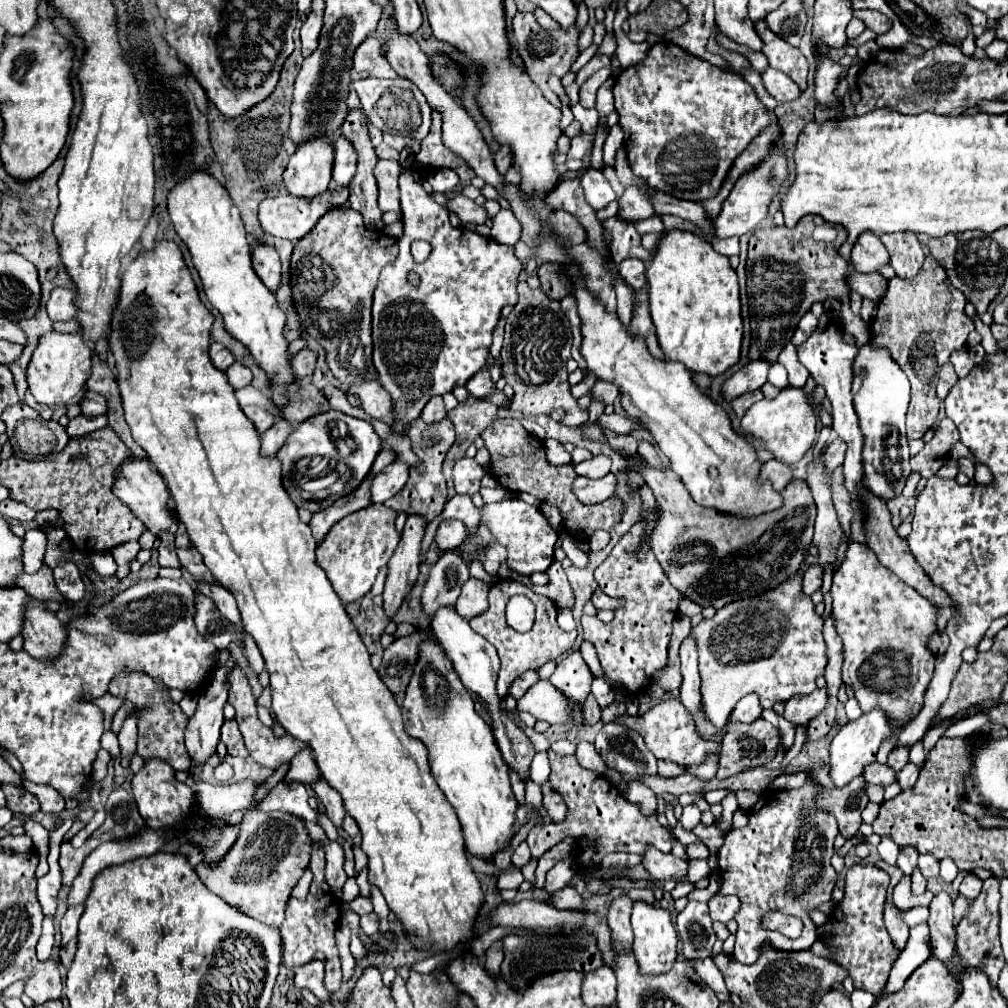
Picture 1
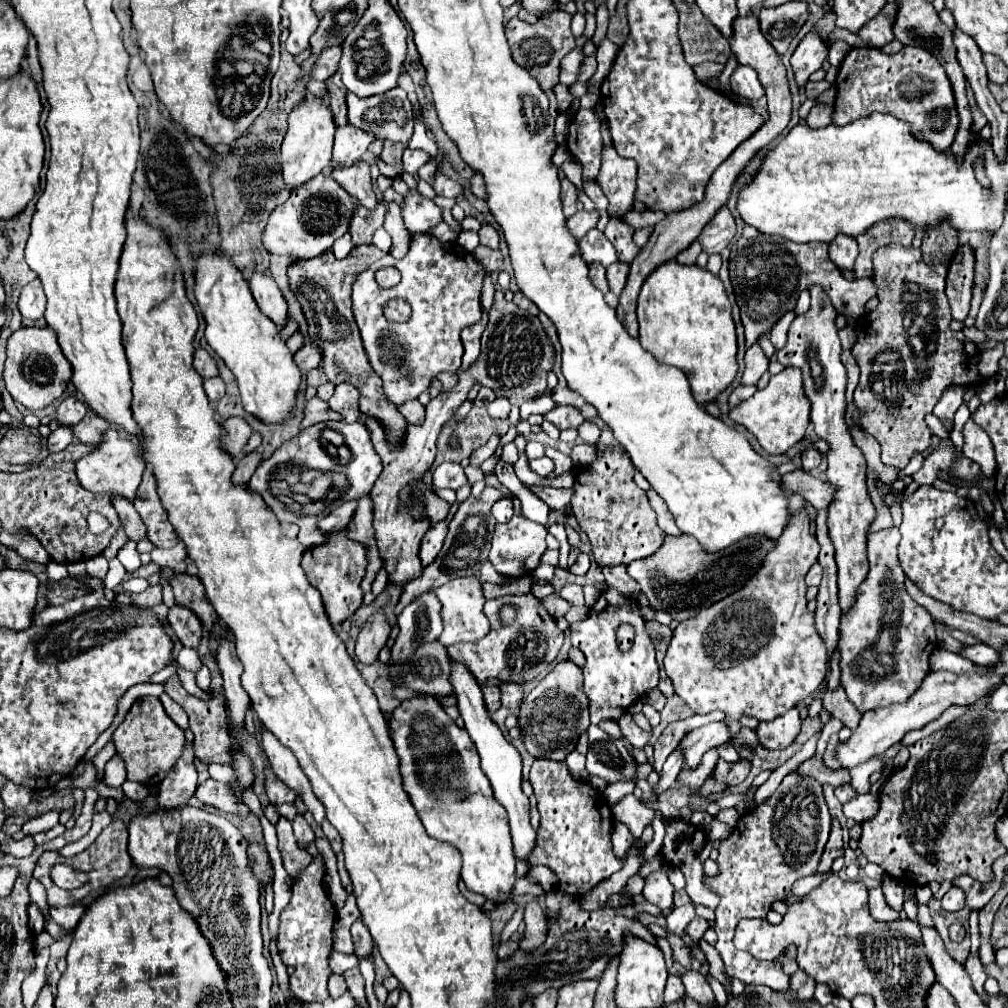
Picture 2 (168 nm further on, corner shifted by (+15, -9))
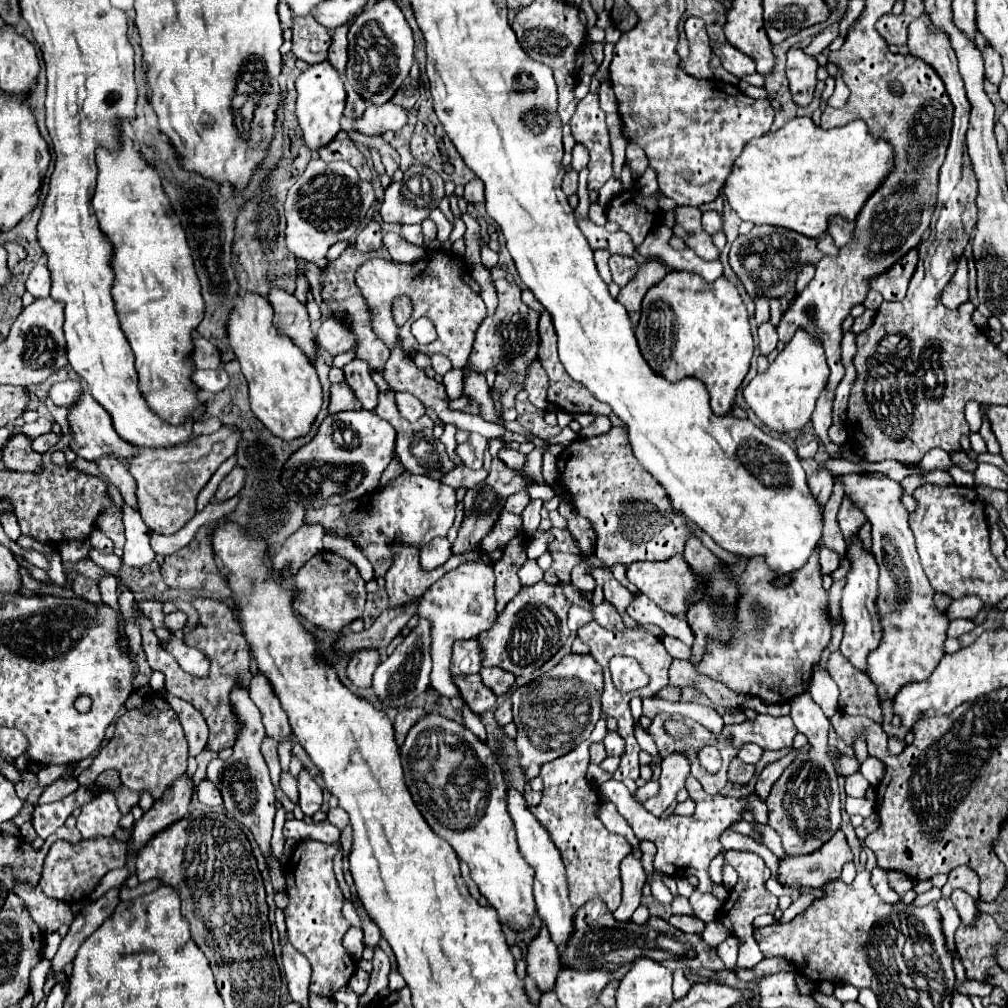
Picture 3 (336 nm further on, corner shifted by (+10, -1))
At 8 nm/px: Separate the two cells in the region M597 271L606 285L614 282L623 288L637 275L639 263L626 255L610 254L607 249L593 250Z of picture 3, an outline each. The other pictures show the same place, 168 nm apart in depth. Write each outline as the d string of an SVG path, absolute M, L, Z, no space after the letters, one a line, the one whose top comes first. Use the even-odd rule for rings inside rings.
M601 248L593 250L595 266L600 278L602 278L602 281L604 281L606 285L610 285L610 283L612 283L611 272L609 269L609 257L611 257L611 254L607 251L607 249Z
M611 254L609 257L609 269L612 282L623 288L637 275L639 263L626 255Z

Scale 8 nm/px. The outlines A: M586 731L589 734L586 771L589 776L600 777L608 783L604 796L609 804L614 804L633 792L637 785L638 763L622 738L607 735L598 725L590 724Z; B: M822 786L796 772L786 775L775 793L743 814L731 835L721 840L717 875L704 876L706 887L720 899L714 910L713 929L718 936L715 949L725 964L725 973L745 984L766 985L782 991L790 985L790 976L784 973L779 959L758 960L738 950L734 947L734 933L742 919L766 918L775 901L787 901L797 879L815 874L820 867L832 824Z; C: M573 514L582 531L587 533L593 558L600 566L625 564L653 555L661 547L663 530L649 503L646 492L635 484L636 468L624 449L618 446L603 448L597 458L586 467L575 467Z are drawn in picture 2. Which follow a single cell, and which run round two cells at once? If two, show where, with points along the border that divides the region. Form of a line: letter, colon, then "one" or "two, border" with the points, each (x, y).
A: two, border (608, 784), (610, 782), (627, 781), (633, 786)
B: one
C: one

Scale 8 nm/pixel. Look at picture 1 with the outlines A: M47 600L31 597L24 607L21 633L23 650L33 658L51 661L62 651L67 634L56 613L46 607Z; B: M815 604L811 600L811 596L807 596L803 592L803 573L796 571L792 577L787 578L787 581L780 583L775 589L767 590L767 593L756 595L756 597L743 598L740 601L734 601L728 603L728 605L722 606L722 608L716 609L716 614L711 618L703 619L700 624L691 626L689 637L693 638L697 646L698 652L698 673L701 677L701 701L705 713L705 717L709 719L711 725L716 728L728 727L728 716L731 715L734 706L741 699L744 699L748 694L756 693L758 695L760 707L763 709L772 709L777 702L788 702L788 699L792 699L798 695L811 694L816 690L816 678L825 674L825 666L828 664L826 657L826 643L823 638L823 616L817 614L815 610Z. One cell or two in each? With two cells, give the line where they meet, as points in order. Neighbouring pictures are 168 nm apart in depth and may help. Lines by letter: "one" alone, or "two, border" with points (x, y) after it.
A: one
B: one

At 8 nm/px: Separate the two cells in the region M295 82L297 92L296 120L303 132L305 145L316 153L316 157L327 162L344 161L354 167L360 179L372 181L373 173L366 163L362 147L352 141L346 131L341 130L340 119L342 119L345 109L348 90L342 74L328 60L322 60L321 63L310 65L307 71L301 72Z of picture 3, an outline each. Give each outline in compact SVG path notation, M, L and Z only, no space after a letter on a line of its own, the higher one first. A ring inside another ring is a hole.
M322 60L321 63L310 65L307 71L298 75L295 82L297 124L303 132L305 145L311 151L317 153L318 149L330 143L341 130L340 119L342 119L345 109L348 87L346 87L342 74L328 60Z
M340 130L330 143L318 149L316 157L327 162L332 162L333 160L344 161L354 167L360 179L372 181L373 173L371 173L371 169L366 163L367 160L361 148L358 143L350 139L346 131Z

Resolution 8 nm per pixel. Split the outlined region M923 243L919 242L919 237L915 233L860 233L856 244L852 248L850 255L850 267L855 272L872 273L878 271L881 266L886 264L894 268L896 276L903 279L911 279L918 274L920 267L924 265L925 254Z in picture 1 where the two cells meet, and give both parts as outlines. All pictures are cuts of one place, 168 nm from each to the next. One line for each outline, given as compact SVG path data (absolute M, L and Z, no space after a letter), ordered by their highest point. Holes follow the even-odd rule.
M860 233L851 252L849 263L855 272L872 273L889 264L886 247L874 233Z
M883 233L880 241L889 255L889 265L894 268L896 276L911 279L924 265L923 243L915 233Z

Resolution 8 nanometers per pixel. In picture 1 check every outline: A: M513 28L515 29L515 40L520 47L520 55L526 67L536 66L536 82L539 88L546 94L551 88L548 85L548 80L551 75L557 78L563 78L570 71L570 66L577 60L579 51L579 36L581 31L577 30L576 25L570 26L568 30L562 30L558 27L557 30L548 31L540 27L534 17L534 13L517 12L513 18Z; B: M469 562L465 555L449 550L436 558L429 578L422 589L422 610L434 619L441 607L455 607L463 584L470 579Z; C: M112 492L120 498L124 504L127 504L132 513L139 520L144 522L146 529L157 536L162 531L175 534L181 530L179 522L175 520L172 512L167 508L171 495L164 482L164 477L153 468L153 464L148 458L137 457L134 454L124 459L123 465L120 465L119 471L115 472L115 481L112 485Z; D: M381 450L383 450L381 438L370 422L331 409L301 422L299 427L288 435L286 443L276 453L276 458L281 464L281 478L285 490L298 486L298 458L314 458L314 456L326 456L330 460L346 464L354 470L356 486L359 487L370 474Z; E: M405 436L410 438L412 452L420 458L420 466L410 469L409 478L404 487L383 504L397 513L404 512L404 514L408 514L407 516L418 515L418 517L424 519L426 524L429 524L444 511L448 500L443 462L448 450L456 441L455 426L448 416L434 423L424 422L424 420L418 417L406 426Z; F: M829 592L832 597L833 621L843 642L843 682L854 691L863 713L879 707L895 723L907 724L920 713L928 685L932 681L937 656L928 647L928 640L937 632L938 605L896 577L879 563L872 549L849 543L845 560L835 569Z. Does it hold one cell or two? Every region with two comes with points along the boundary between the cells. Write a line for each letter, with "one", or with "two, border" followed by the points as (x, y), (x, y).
A: one
B: one
C: one
D: one
E: one
F: one

